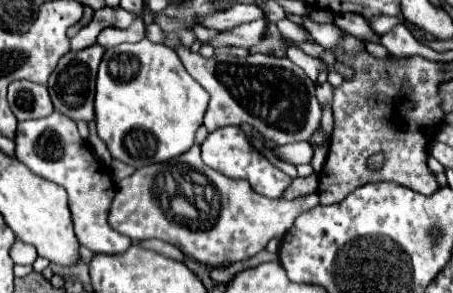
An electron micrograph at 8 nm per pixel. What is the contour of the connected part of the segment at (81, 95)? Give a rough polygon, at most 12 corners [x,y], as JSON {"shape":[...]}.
{"shape":[[106,49],[68,51],[48,81],[56,111],[94,119],[96,73]]}

